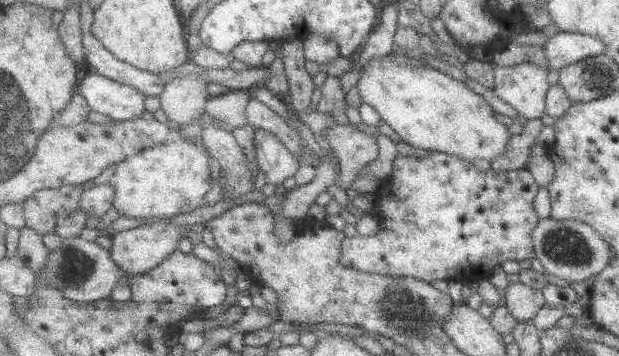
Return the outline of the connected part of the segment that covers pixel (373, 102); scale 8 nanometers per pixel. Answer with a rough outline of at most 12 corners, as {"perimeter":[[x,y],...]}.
{"perimeter":[[429,64],[361,65],[361,103],[399,140],[471,163],[513,136],[481,93]]}

